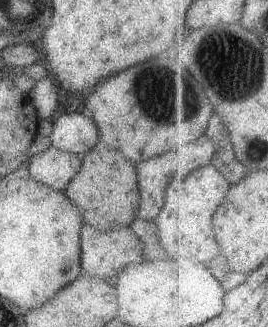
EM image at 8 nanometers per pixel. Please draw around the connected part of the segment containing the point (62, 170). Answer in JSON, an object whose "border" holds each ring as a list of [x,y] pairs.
{"border":[[[50,145],[31,156],[27,169],[36,182],[64,192],[68,181],[80,170],[80,167],[81,156],[59,151]]]}

